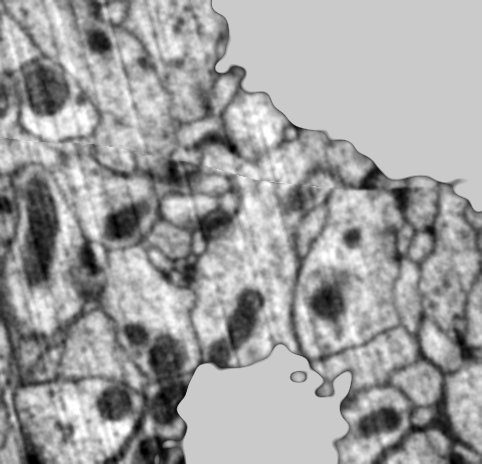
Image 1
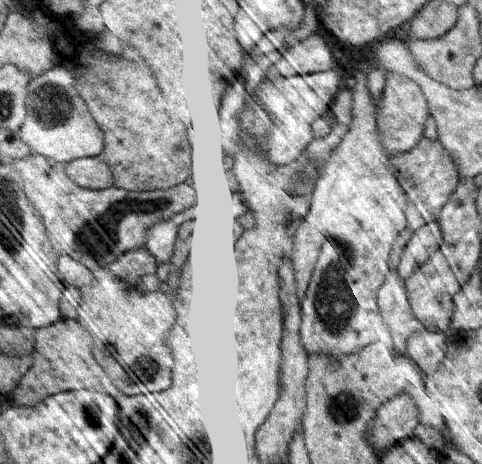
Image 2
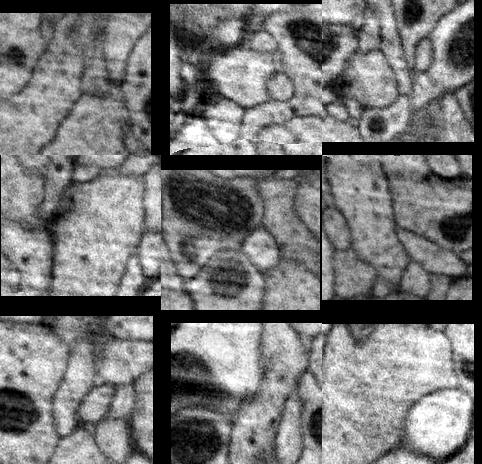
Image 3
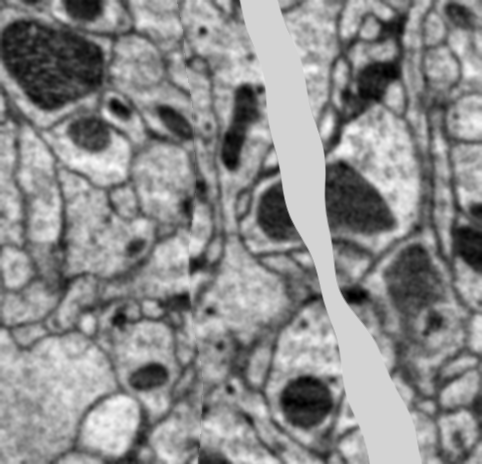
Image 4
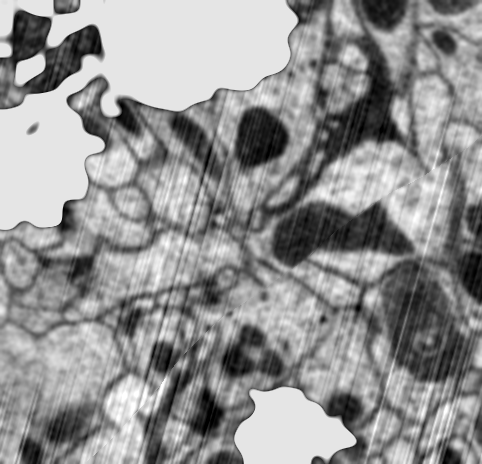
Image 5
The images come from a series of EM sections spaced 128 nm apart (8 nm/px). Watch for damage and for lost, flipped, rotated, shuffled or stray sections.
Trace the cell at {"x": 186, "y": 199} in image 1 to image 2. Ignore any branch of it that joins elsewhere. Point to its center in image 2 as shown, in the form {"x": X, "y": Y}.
{"x": 161, "y": 238}

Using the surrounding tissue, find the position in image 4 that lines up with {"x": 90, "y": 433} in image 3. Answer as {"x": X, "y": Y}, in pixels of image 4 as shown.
{"x": 426, "y": 404}

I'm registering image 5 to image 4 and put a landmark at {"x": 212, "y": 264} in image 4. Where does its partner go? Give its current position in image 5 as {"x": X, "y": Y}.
{"x": 224, "y": 284}

